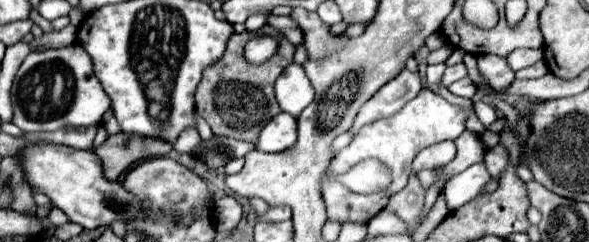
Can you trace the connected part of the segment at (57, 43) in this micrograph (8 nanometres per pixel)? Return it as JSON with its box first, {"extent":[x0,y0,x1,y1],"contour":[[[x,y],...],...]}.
{"extent":[29,24,77,50],"contour":[[[69,24],[67,28],[63,28],[59,32],[45,32],[41,38],[35,38],[29,46],[31,46],[31,50],[39,50],[41,46],[63,48],[63,46],[69,46],[75,42],[75,32],[77,32],[77,28],[73,24]]]}

